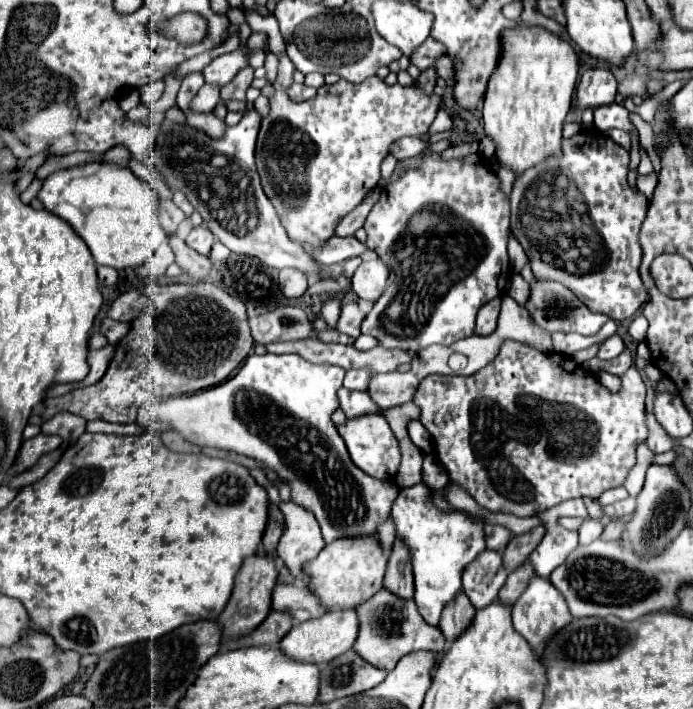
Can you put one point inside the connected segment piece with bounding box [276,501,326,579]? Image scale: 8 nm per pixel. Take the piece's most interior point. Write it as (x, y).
(301, 541)

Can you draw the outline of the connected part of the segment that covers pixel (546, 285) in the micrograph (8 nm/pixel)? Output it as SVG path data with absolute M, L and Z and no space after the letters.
M534 279L530 283L530 299L524 303L524 309L532 315L534 323L540 325L544 331L550 335L556 331L574 331L580 335L596 335L602 325L610 319L608 315L598 315L592 313L568 287L564 287L558 281L548 281L548 279Z

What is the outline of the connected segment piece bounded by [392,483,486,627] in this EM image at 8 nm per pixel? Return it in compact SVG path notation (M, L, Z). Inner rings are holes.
M424 483L400 489L400 495L392 507L392 519L396 527L396 539L404 543L412 559L414 571L414 601L420 615L428 625L440 621L442 611L462 593L462 573L464 569L486 549L482 525L468 525L460 513L436 513L428 509L430 489Z

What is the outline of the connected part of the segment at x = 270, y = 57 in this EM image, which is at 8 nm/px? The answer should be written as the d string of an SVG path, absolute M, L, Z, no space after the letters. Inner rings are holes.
M268 43L264 45L264 53L266 53L266 63L264 63L264 67L266 67L266 71L268 71L268 81L274 83L274 79L276 79L276 69L278 69L278 59L276 59L274 53L270 51L270 45L268 45Z

